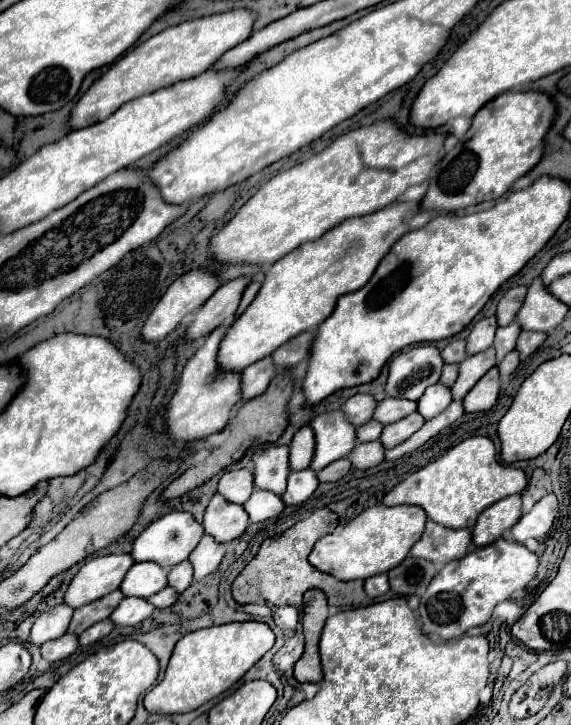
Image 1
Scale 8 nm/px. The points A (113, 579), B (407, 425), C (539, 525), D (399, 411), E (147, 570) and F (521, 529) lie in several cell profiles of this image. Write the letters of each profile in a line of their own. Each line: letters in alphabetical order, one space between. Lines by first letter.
A
B
C F
D
E

